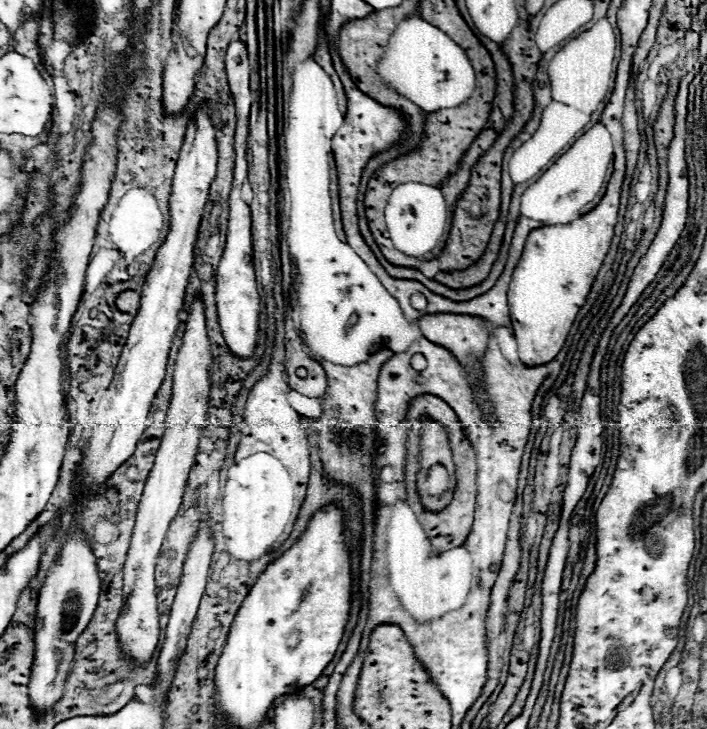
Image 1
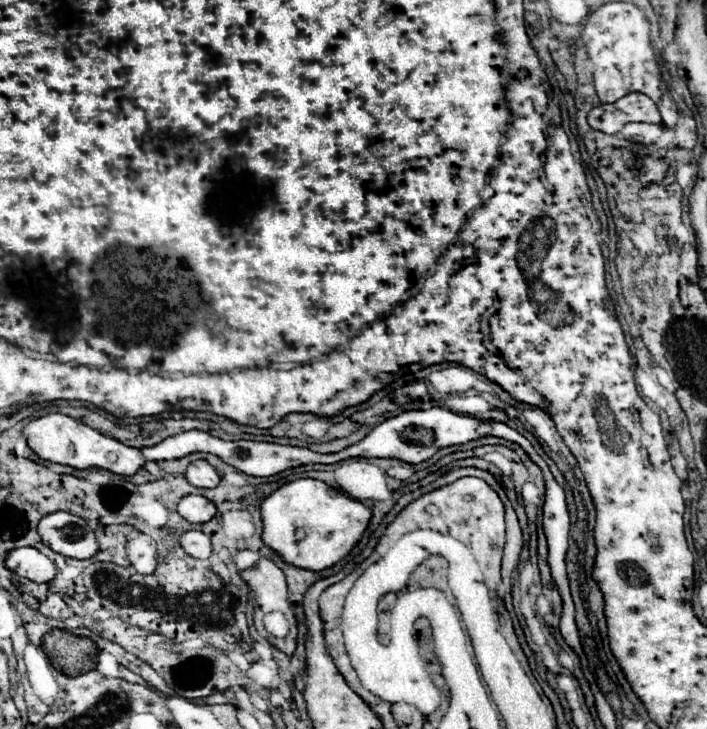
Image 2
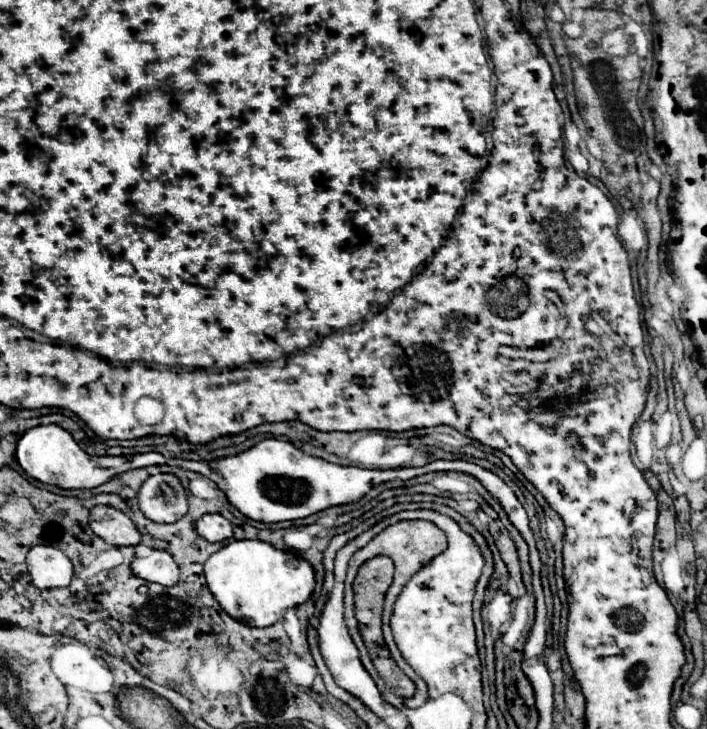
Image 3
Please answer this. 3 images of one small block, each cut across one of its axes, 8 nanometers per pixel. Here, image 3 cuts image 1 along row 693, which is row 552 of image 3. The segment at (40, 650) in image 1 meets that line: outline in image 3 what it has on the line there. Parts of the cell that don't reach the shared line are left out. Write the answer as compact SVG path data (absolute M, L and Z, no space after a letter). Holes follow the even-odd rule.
M34 546L28 552L28 572L32 582L42 588L62 588L68 586L74 570L68 556L54 546Z

